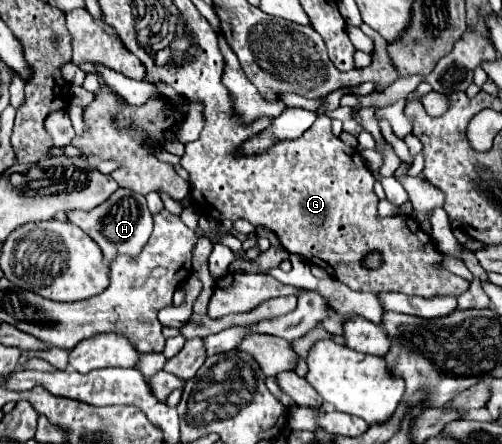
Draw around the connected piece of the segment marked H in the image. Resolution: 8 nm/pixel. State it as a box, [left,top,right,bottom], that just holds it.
[66,187,152,261]

